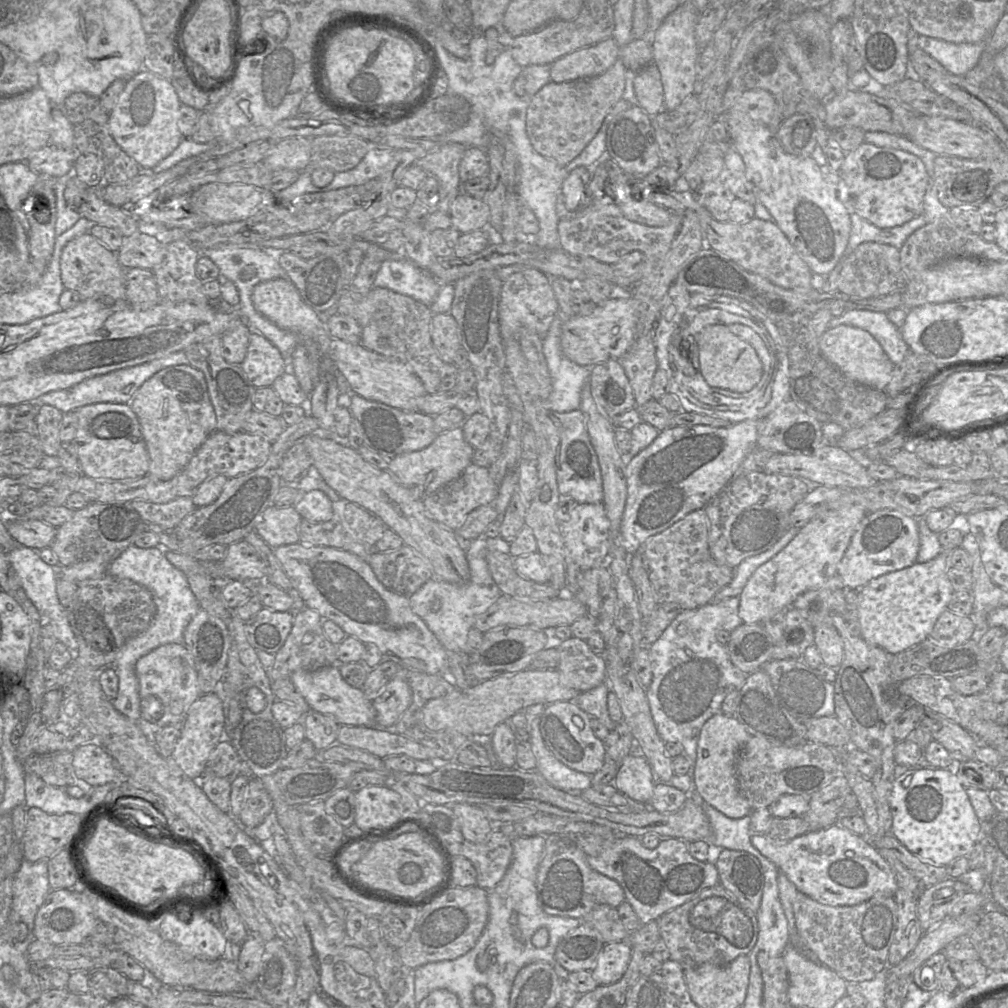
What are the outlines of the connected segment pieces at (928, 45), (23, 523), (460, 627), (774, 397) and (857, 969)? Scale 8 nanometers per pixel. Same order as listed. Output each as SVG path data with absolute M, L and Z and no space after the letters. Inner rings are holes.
M918 35L918 48L937 60L949 73L965 76L979 62L986 40L977 43L953 43Z
M10 519L6 525L7 530L18 545L36 550L49 547L56 534L54 526L37 519Z
M479 537L471 541L463 541L470 570L470 578L462 584L455 584L437 577L429 579L414 594L408 597L412 611L418 615L437 637L448 652L471 653L467 644L469 630L474 627L476 617L486 611L503 595L495 583L488 568L486 556L489 550L498 550L509 554L510 542L497 538ZM435 600L440 600L441 607L432 611Z
M696 293L691 295L689 306L683 315L682 321L684 322L684 330L678 333L681 336L680 345L684 338L682 334L691 334L698 338L705 327L714 324L724 324L728 326L734 335L753 346L764 368L764 375L757 387L750 392L750 395L744 398L741 403L734 404L734 410L708 410L691 403L686 397L681 397L680 402L683 412L712 416L736 424L744 420L763 419L781 403L790 399L789 359L786 349L782 343L776 325L764 313L754 309L747 302L739 298ZM712 302L720 304L714 304L713 308L708 308L703 312L700 311L697 313L695 309L697 306L707 305ZM761 386L762 388L760 389Z
M798 891L793 912L797 934L803 945L816 955L818 963L834 971L846 982L872 980L885 967L897 929L897 908L893 896L875 895L854 906L832 907L820 904Z

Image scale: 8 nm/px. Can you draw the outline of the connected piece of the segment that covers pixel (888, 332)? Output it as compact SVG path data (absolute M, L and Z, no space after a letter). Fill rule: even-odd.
M849 310L841 316L833 317L829 328L839 325L853 326L869 332L879 342L894 365L904 359L909 349L900 329L889 320L885 312Z

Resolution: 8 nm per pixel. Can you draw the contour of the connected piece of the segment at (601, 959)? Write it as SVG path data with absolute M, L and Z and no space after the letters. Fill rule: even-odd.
M627 941L604 944L591 971L599 985L614 984L621 979L629 965L632 947Z

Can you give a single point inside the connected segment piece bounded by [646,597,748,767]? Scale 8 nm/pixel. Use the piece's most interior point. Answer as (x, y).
(692, 672)

